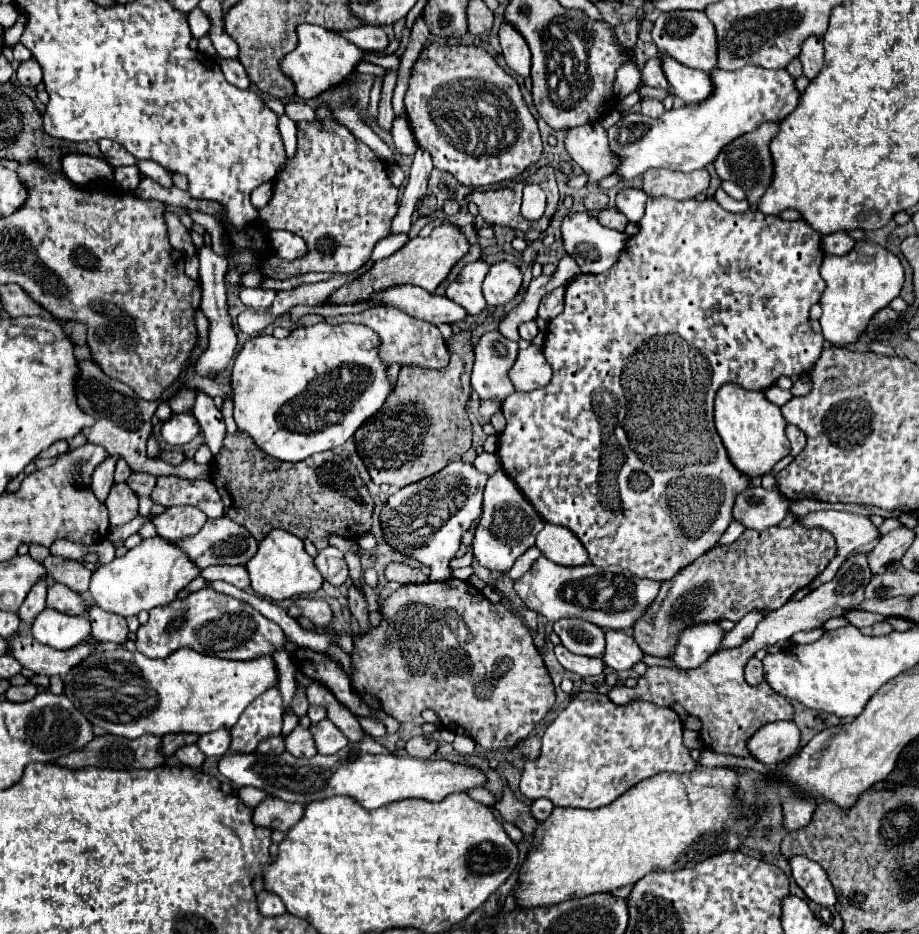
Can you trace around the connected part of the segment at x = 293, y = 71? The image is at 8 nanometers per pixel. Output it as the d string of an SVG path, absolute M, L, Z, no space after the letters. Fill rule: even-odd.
M303 24L303 42L299 42L299 46L291 54L287 54L279 64L281 64L281 72L287 78L291 78L295 86L295 94L299 98L315 98L333 84L345 80L345 76L351 74L355 64L361 60L361 54L363 50L359 50L355 44L347 42L345 38L337 36L335 32L327 28Z

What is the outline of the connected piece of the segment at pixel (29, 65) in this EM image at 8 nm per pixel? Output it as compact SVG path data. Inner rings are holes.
M27 60L27 62L21 62L21 66L17 68L17 80L23 84L23 86L31 86L35 88L41 80L43 80L43 72L41 72L41 66L37 60Z

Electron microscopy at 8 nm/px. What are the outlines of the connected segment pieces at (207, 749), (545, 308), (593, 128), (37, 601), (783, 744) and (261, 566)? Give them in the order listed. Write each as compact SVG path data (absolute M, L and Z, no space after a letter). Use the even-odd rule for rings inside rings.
M209 732L207 736L199 736L197 746L205 756L225 756L231 744L231 732Z
M555 288L551 290L539 304L539 318L543 318L545 322L553 320L559 312L563 312L563 292L565 288Z
M583 124L579 128L569 128L565 136L565 148L573 162L589 174L587 186L597 184L599 180L613 172L617 164L615 156L611 156L607 132L605 128L595 124Z
M39 580L31 592L27 594L25 602L21 604L19 608L19 618L21 622L25 622L27 626L31 626L35 622L35 616L39 616L43 610L45 610L45 596L47 596L47 582L45 580Z
M773 722L759 728L759 732L747 740L747 748L751 756L765 766L777 766L797 752L799 738L801 734L795 722Z
M271 530L267 538L259 544L257 554L245 564L245 568L251 576L251 588L255 590L255 594L273 602L301 598L317 592L323 586L323 576L313 564L311 556L305 552L303 542L285 530Z

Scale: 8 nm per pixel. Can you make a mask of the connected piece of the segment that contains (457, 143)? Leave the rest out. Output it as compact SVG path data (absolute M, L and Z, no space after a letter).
M437 42L425 46L411 70L405 110L417 144L431 152L435 168L453 174L463 186L469 188L481 188L515 178L527 166L535 164L543 150L537 122L523 102L517 80L501 70L497 62L479 46L447 46Z

